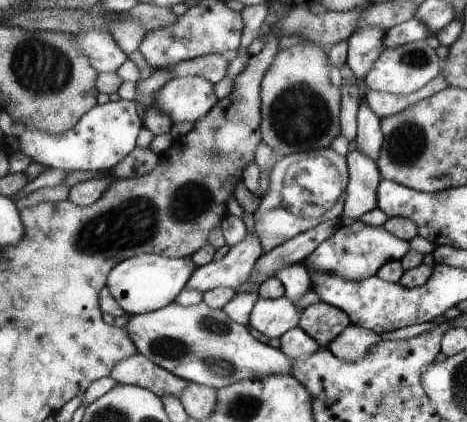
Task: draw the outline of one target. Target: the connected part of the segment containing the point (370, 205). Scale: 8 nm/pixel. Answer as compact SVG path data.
M358 146L348 154L350 181L348 199L341 218L359 220L363 215L378 208L377 189L384 179L379 165Z

